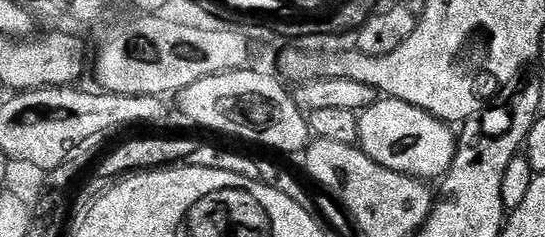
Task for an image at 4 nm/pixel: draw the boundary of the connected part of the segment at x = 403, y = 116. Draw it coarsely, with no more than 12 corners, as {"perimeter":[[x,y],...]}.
{"perimeter":[[379,98],[358,144],[418,180],[449,173],[458,141],[432,114]]}

